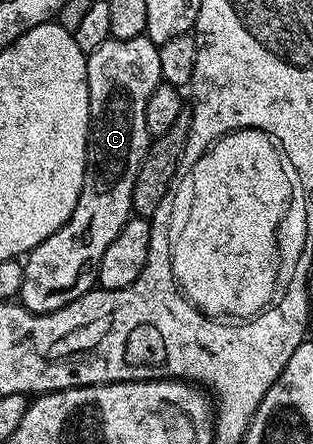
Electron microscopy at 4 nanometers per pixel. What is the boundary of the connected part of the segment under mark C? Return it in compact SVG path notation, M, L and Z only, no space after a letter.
M110 38L101 48L87 55L87 83L91 105L91 133L87 136L87 167L83 177L81 196L77 196L77 208L73 216L53 236L49 236L37 248L26 255L23 262L25 280L21 284L18 301L30 314L51 314L65 308L83 294L91 293L97 282L99 261L105 256L105 248L117 240L123 225L132 217L133 180L137 180L137 168L147 154L149 135L145 128L145 104L149 96L161 85L161 56L159 48L148 38L117 40Z

